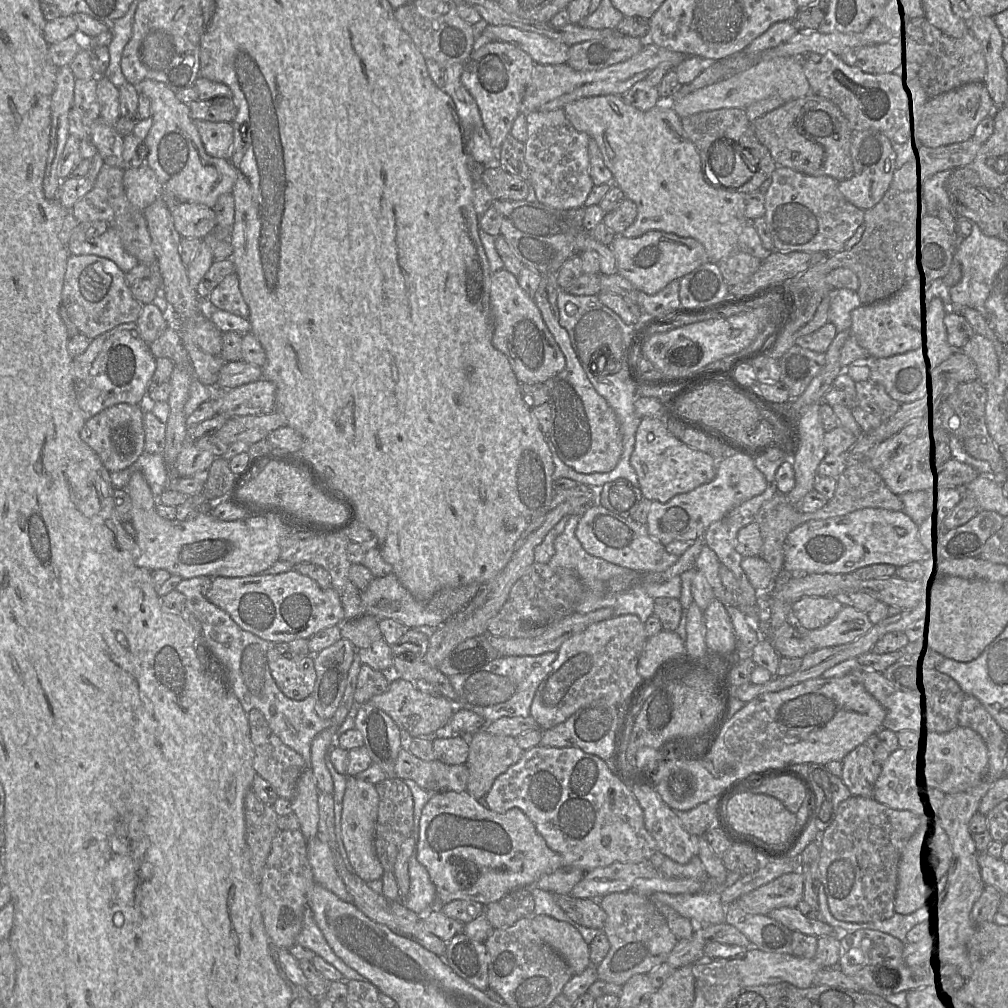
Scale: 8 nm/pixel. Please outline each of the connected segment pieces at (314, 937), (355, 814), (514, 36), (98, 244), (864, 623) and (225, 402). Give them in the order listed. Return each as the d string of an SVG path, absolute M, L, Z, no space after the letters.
M309 907L303 919L303 928L296 938L296 944L312 950L326 962L334 966L344 976L345 980L367 980L354 969L345 964L332 950L317 926Z
M347 776L340 819L341 836L355 873L365 882L380 879L384 873L383 866L376 855L374 845L378 803L379 796L374 784L353 776Z
M489 24L483 33L492 41L498 40L518 46L531 56L535 64L566 64L568 59L570 46L535 32L511 25Z
M114 227L96 238L88 238L81 245L80 255L96 255L113 261L124 273L138 264L138 260L125 251Z
M843 606L836 616L825 626L811 630L802 629L802 638L807 642L808 651L813 651L853 642L871 629L872 626L867 613L858 611L851 606Z
M262 378L235 388L222 389L219 412L227 417L261 415L275 410L276 386Z

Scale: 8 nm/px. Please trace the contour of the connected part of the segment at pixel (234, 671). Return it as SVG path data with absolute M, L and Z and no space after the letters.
M194 577L182 579L175 588L186 597L185 609L195 615L202 623L205 643L209 651L219 661L226 673L226 680L234 695L242 705L243 710L248 714L251 710L259 710L270 729L278 736L281 741L289 748L296 751L304 759L306 766L310 767L311 762L311 744L313 739L323 729L330 724L330 719L322 719L315 712L315 701L310 695L304 700L296 701L286 697L277 687L267 660L267 652L273 643L259 638L258 636L241 629L224 610L209 602L200 592L201 583L204 579L213 579L215 577Z

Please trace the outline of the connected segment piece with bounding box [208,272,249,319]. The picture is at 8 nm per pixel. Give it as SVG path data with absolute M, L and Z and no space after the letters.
M236 272L226 276L216 286L209 295L208 305L210 308L225 310L248 319L249 307L241 293Z

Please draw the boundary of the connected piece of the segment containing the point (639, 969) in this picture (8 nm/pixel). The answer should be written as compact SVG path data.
M630 889L605 895L598 902L607 916L602 931L610 943L609 952L597 965L599 980L624 985L632 976L648 974L667 960L679 940L649 897Z

